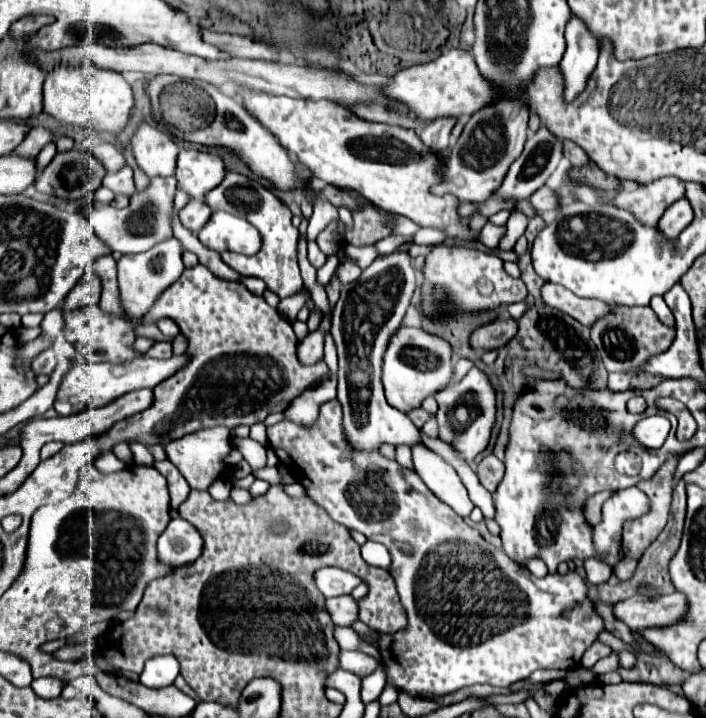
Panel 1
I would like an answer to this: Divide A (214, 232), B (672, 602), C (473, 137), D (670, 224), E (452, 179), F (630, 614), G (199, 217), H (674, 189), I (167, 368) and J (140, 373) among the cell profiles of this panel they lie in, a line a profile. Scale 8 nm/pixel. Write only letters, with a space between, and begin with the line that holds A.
A
B F
C E
D
G
H
I J

